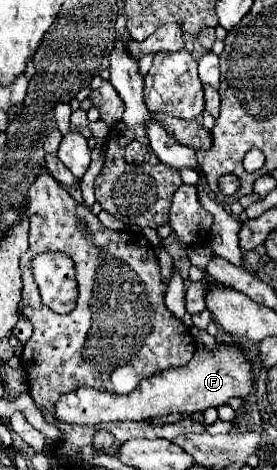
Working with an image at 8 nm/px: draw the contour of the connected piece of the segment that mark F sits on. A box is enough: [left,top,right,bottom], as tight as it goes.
[54,344,254,424]

